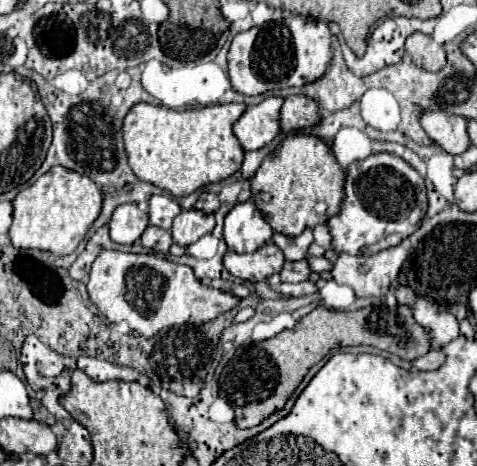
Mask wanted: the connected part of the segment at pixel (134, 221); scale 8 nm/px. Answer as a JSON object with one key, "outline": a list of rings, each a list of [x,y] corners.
{"outline":[[[120,204],[108,222],[110,238],[116,244],[134,244],[146,230],[146,226],[148,214],[142,212],[136,204]]]}

